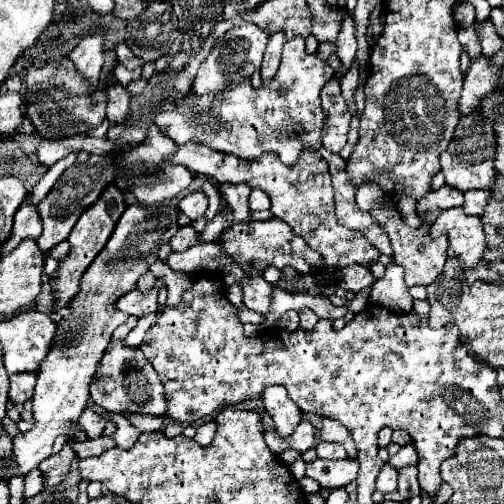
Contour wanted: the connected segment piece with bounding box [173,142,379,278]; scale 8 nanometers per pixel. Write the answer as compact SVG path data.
M189 142L179 146L173 160L175 164L185 164L195 174L203 174L219 180L219 184L245 182L251 188L259 188L267 192L271 198L271 210L275 218L289 224L295 236L301 236L303 240L307 240L307 244L323 256L325 268L319 274L323 278L331 278L331 274L351 264L365 266L367 262L379 256L379 250L375 250L375 246L371 246L371 242L361 232L343 228L335 220L335 200L333 200L335 190L331 186L331 174L325 158L321 158L317 152L303 152L299 162L293 168L287 168L285 164L281 164L281 160L275 154L265 154L255 162L247 162L237 156L215 152L207 146Z

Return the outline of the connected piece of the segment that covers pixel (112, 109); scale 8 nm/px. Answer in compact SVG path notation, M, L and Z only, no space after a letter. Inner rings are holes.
M121 84L111 86L109 92L107 92L109 122L113 122L113 124L125 122L127 116L129 116L129 102L131 102L131 94Z

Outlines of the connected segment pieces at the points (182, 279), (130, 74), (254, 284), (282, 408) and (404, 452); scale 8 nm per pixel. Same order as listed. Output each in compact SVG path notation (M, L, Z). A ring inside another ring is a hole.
M157 260L151 265L150 272L165 280L165 284L167 284L167 288L169 288L167 306L177 306L177 304L181 302L183 292L187 292L187 290L195 284L195 278L193 278L191 274L172 270L167 263L164 264L164 262L160 260Z
M117 64L115 66L115 76L119 78L119 82L123 84L123 86L127 86L131 80L137 80L137 78L141 78L142 68L137 68L134 70L125 70L121 64Z
M243 278L241 280L241 290L243 290L245 308L265 314L269 310L273 288L275 286L269 284L267 280L263 280L263 278Z
M271 386L263 392L263 406L267 414L275 422L277 438L285 440L293 434L295 426L301 422L301 410L299 406L287 396L287 390L283 386Z
M407 444L407 446L399 448L399 452L389 458L389 464L395 466L397 470L401 470L401 468L405 468L405 466L415 466L417 462L419 462L419 456L417 456L413 444Z

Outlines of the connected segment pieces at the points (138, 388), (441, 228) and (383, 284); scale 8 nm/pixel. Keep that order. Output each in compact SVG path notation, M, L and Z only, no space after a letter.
M111 342L107 346L107 352L101 358L91 382L91 398L95 404L109 412L139 412L153 416L167 414L167 402L163 400L163 384L159 384L159 376L155 376L151 362L143 356L143 352L139 352L137 346L129 346L125 342Z
M463 208L443 210L431 226L431 238L447 236L449 248L467 268L475 268L485 252L483 224L479 216L467 216Z
M387 264L385 276L373 284L371 300L383 304L383 308L391 308L393 312L413 310L413 298L407 296L407 286L403 284L403 268L399 268L399 264Z

